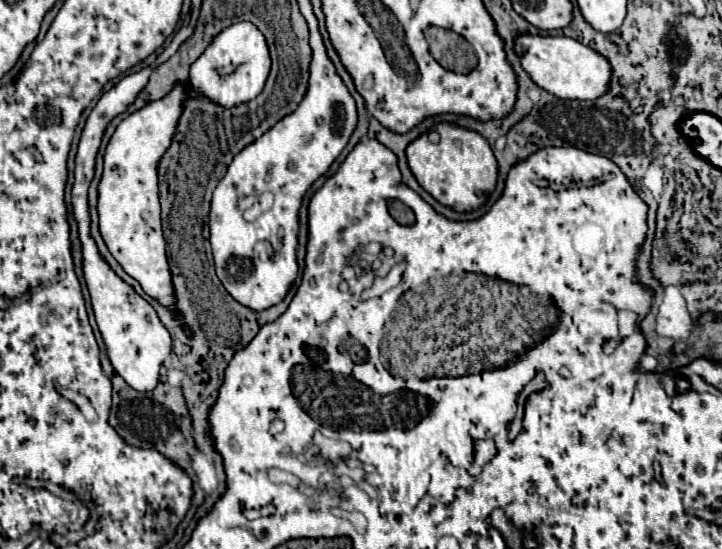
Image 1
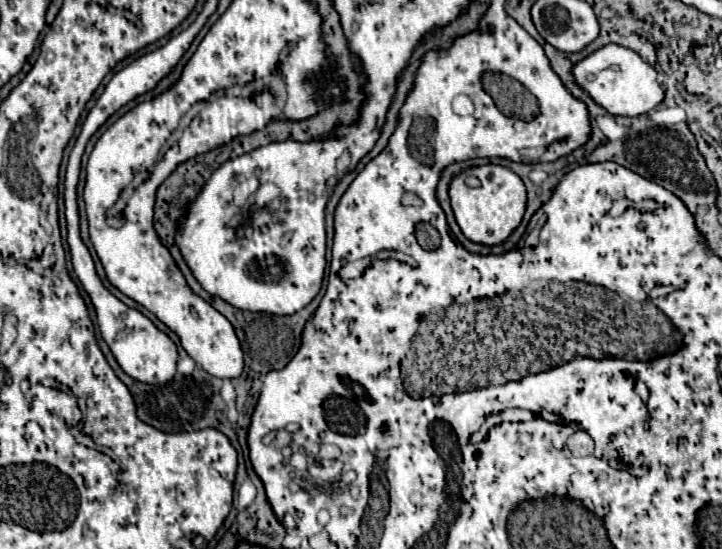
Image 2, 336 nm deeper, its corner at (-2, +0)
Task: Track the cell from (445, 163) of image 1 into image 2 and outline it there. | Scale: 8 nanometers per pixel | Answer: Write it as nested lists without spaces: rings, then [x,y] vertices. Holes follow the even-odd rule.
[[[483,164],[483,166],[475,166],[469,170],[469,174],[479,178],[479,186],[471,188],[465,184],[465,176],[467,172],[457,174],[451,184],[449,184],[449,198],[451,198],[451,208],[455,212],[455,220],[461,228],[461,232],[479,244],[501,244],[521,222],[523,212],[525,212],[525,186],[521,182],[521,178],[511,172],[505,166],[499,164]]]

